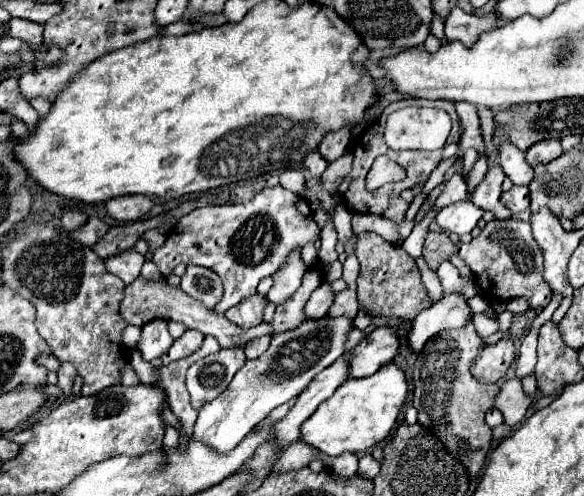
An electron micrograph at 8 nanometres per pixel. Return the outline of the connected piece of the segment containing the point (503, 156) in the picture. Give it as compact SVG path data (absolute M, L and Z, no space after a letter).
M503 139L499 145L499 163L505 171L505 175L515 183L515 185L529 185L533 179L533 169L525 161L525 153L517 149L511 141Z

